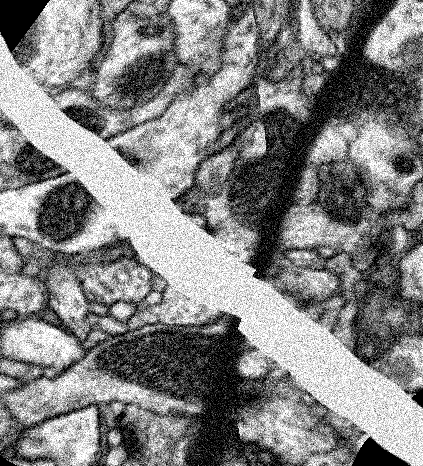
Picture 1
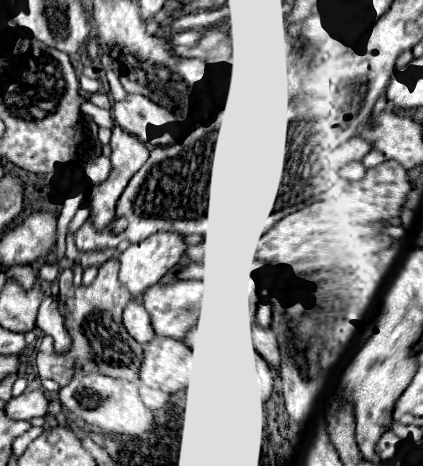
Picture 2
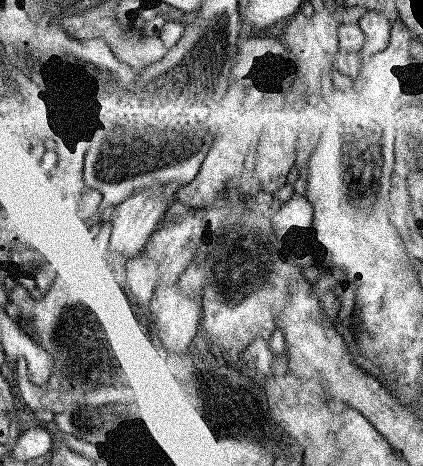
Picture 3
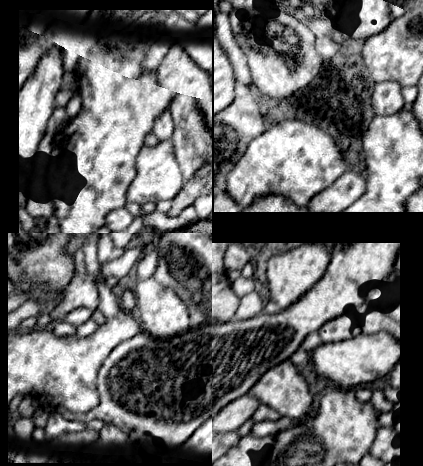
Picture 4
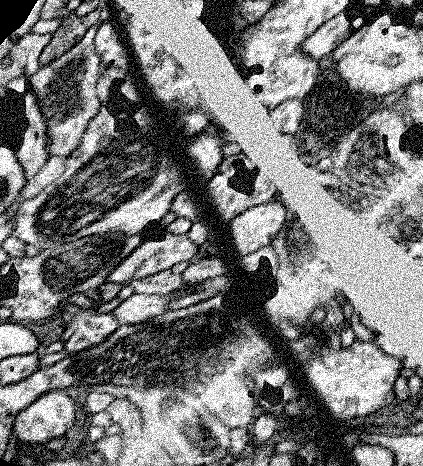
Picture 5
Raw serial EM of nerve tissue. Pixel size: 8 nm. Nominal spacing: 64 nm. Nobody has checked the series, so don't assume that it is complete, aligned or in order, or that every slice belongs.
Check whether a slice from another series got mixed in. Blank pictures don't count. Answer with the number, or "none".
none

